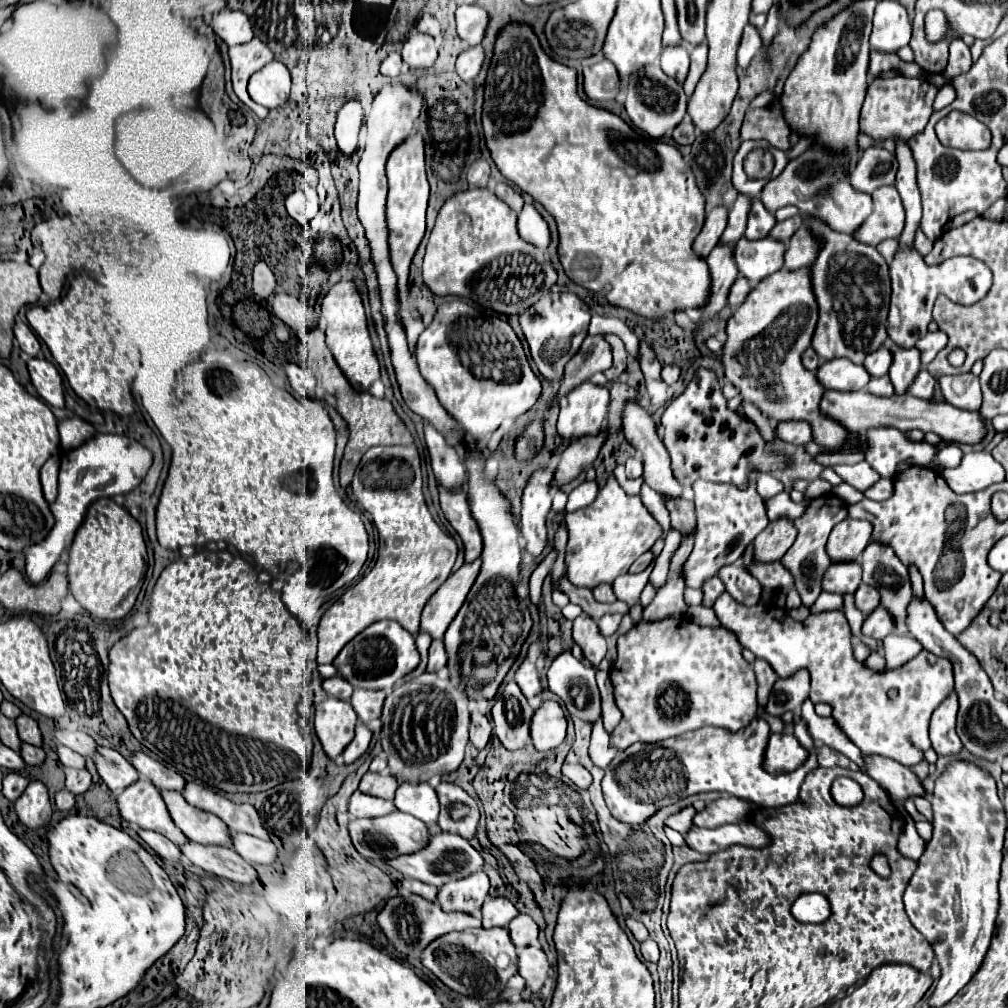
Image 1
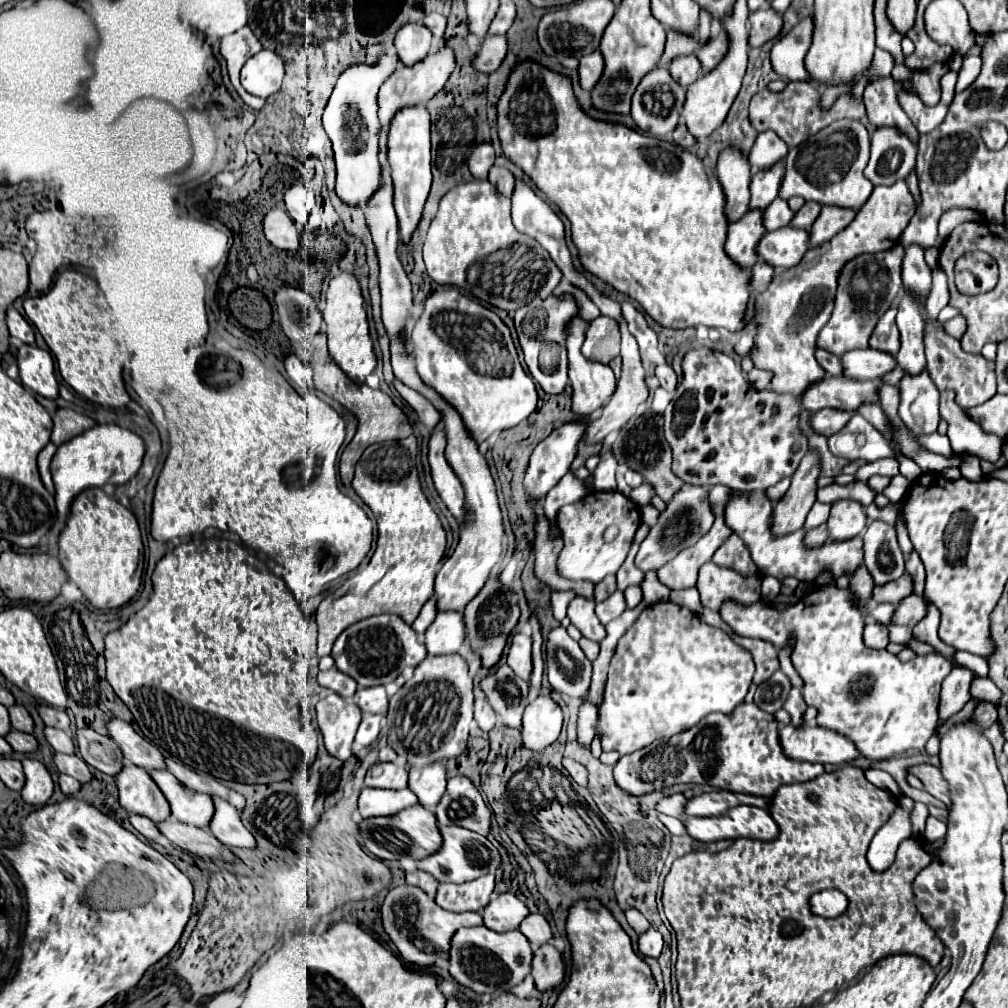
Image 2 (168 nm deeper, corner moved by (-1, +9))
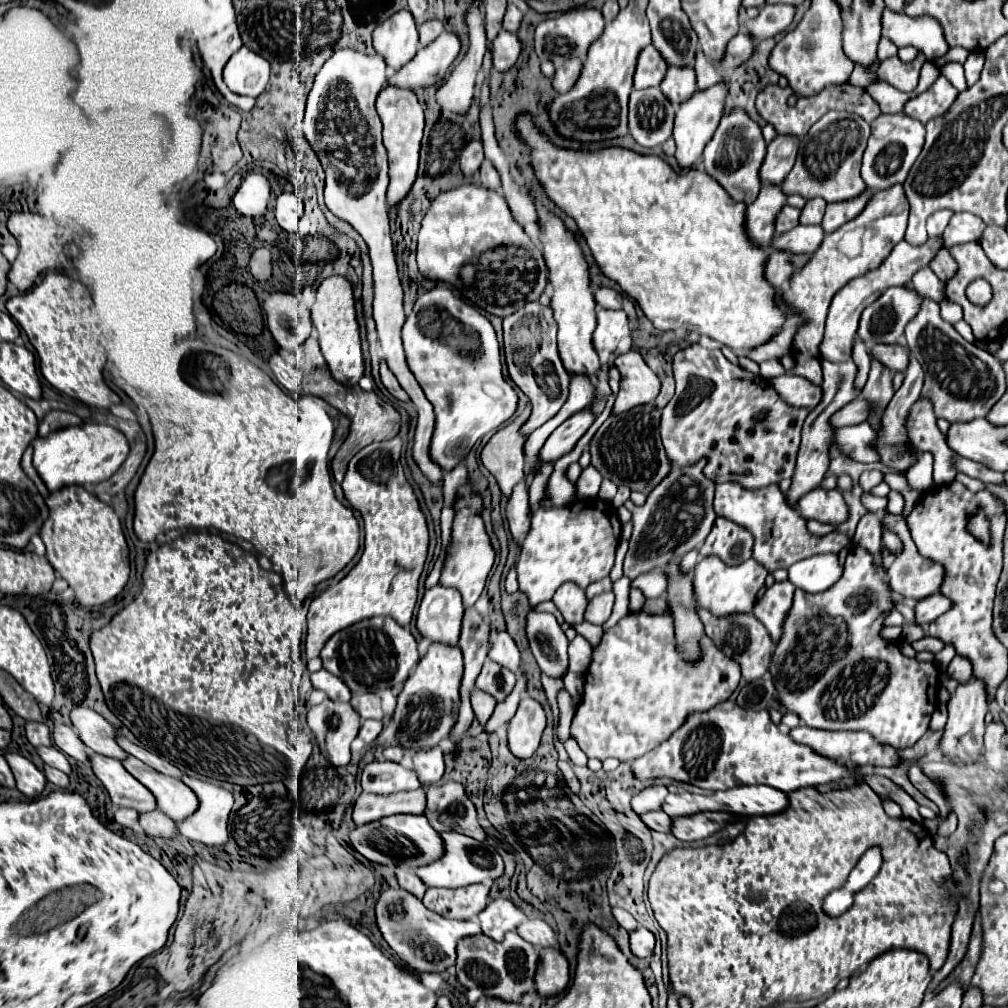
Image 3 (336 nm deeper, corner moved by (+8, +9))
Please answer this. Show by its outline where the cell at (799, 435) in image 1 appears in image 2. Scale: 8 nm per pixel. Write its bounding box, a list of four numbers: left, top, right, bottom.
[810,409,850,435]

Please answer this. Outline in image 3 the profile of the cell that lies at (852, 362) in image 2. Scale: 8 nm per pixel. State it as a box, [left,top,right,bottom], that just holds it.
[871,345,909,371]

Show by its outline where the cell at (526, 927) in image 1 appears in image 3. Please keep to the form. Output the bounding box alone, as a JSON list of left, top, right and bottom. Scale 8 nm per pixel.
[517,919,557,947]

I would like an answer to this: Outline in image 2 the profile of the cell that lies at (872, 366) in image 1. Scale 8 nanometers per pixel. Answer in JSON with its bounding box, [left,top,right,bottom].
[870,307,898,355]

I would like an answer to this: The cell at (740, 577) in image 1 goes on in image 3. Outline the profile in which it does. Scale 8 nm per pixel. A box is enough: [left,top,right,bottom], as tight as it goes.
[699,517,753,565]

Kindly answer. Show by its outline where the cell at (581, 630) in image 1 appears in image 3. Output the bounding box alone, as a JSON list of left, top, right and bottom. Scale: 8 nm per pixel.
[553,583,587,625]

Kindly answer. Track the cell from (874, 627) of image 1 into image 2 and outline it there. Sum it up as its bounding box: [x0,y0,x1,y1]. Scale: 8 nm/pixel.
[892,595,926,627]

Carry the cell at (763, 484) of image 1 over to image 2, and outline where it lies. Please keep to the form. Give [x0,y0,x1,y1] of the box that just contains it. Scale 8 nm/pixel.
[766,477,790,503]

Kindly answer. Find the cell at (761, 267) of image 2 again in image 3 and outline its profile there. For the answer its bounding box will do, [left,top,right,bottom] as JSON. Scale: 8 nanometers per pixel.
[765,251,809,291]

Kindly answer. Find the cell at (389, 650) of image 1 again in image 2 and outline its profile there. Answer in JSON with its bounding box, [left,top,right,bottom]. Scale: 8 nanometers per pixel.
[332,615,426,687]

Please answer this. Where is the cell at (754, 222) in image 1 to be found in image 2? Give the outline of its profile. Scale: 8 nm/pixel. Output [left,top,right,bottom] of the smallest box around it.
[762,197,794,231]

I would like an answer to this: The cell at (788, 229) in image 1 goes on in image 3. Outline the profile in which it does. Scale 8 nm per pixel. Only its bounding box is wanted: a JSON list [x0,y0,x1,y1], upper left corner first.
[801,197,827,225]

